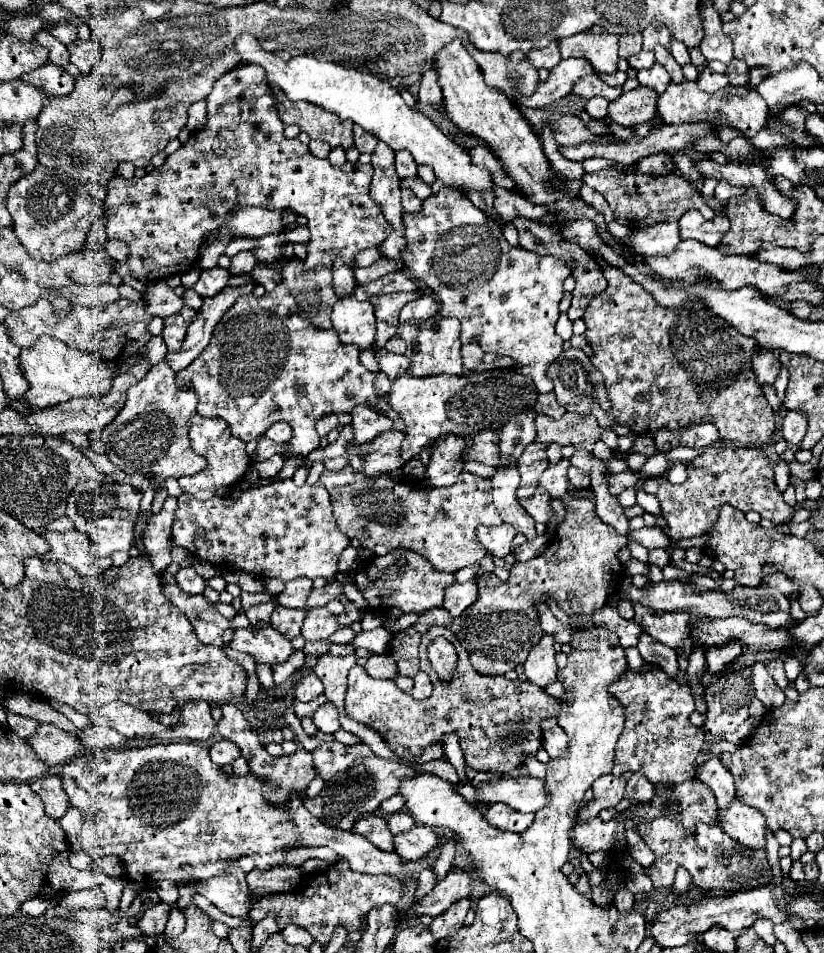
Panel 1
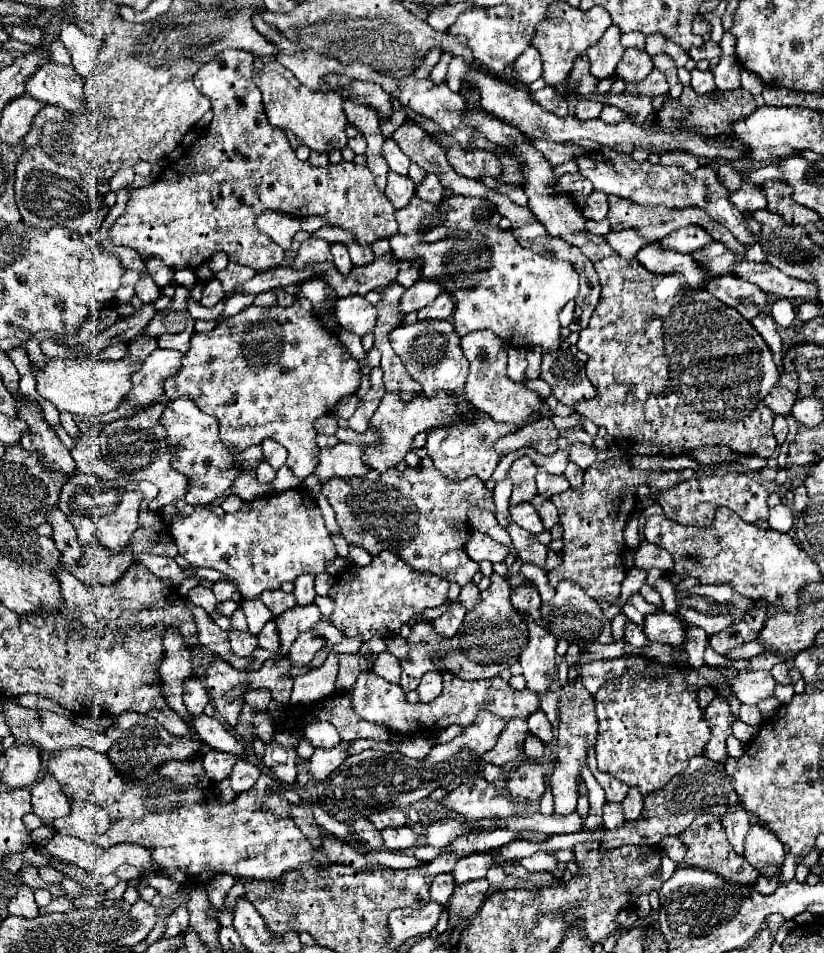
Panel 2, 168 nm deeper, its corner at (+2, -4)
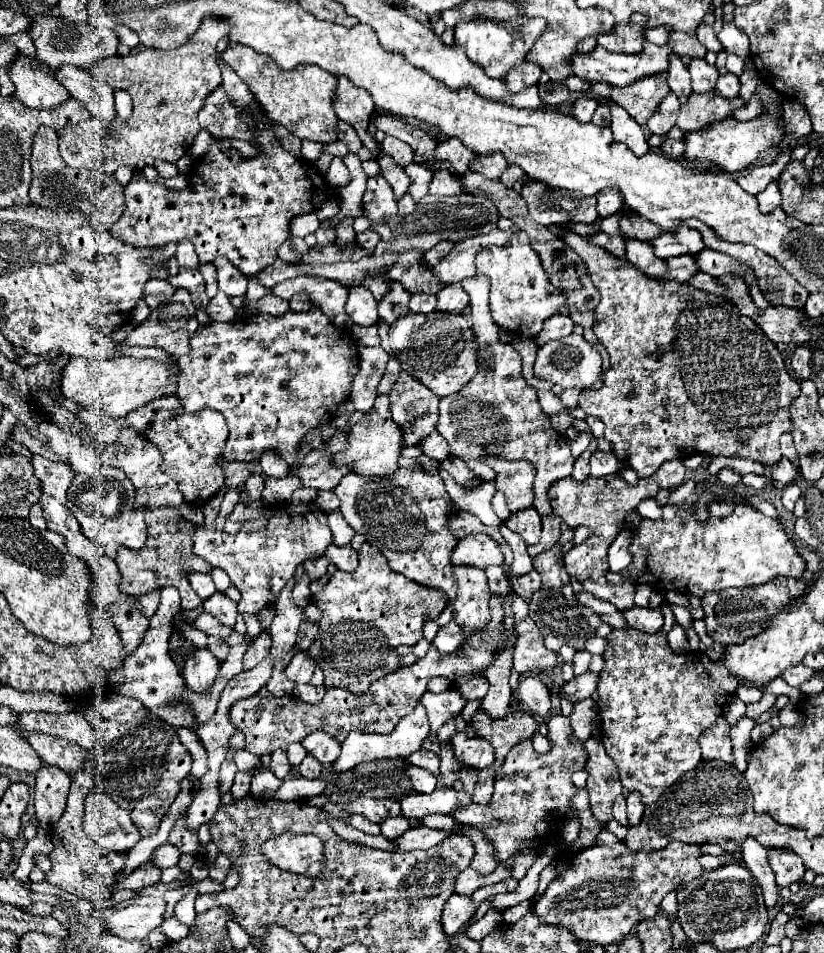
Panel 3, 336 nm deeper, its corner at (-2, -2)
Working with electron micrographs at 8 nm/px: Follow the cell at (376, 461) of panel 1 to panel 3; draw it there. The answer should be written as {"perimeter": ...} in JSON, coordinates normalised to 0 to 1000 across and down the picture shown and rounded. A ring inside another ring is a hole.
{"perimeter":[[[379,473],[369,482],[364,482],[362,490],[354,492],[352,496],[364,503],[367,511],[393,515],[405,513],[413,507],[415,498],[420,498],[422,494],[425,494],[422,490],[405,490],[400,486],[400,477],[393,477],[391,473]]]}

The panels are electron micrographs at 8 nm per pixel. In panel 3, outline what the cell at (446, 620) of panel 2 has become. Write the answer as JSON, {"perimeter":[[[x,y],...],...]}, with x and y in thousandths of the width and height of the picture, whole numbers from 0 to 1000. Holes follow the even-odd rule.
{"perimeter":[[[544,654],[539,658],[534,658],[532,666],[527,668],[524,677],[536,685],[536,687],[549,687],[556,683],[556,675],[561,671],[556,671],[556,654]]]}

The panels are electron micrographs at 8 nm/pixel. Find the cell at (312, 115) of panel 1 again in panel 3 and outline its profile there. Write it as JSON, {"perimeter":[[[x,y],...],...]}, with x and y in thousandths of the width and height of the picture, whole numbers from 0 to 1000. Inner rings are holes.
{"perimeter":[[[279,45],[269,56],[269,62],[299,85],[306,100],[313,104],[318,114],[333,129],[347,133],[362,146],[374,146],[383,150],[405,150],[405,129],[410,123],[405,121],[403,100],[410,83],[386,68],[362,68],[352,75],[335,68],[325,58],[313,58],[303,54],[303,49],[291,45]]]}

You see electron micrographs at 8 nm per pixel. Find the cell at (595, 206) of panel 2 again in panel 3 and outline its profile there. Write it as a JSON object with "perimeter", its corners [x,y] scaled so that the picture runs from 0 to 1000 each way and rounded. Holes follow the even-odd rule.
{"perimeter":[[[738,196],[738,198],[728,200],[723,209],[726,209],[726,224],[728,224],[728,228],[745,226],[745,221],[750,221],[750,217],[755,217],[755,205],[745,196]]]}

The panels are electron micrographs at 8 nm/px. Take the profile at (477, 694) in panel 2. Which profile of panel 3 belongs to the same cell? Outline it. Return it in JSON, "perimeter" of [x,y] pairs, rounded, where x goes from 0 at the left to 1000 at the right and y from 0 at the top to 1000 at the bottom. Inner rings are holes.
{"perimeter":[[[566,710],[566,712],[556,712],[553,719],[558,721],[558,725],[566,729],[568,736],[573,733],[585,733],[590,729],[590,712],[587,710]]]}

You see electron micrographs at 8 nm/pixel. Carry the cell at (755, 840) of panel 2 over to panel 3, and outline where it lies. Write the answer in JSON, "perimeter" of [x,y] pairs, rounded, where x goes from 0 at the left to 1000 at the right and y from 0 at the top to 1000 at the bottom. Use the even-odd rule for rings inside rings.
{"perimeter":[[[932,893],[934,910],[942,918],[942,927],[947,931],[956,931],[961,927],[973,927],[976,922],[976,906],[961,893]]]}

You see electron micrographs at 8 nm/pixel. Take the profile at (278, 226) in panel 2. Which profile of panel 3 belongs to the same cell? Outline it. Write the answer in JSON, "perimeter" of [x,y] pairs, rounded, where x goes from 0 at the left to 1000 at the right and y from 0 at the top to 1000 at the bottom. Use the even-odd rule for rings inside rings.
{"perimeter":[[[383,224],[362,226],[362,228],[357,228],[354,234],[352,234],[352,247],[371,249],[371,247],[381,244],[386,238],[388,238],[388,230],[383,228]]]}

